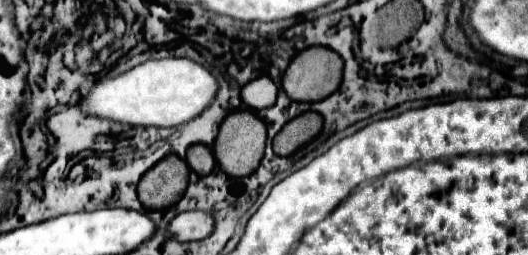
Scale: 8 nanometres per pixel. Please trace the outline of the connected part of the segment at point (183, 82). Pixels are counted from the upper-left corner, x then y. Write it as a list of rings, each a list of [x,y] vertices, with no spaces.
[[[169,57],[149,59],[121,75],[101,79],[77,105],[89,117],[101,117],[133,127],[177,127],[203,113],[215,99],[217,91],[219,81],[201,63],[185,57]]]

